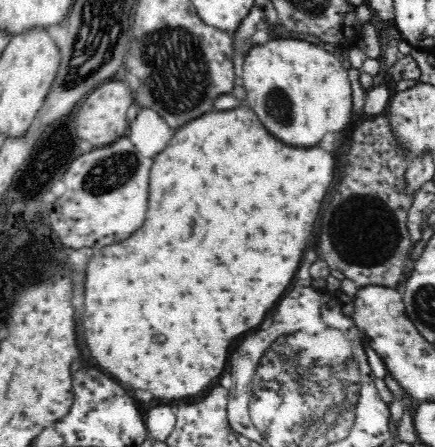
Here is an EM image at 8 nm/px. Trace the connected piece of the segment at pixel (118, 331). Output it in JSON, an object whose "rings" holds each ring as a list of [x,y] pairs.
{"rings":[[[244,102],[234,110],[210,112],[182,126],[174,134],[172,146],[154,158],[148,214],[146,214],[144,226],[136,234],[132,234],[128,240],[102,248],[98,256],[94,254],[92,260],[88,262],[86,286],[84,286],[84,306],[86,306],[84,338],[96,362],[114,378],[126,384],[132,384],[134,388],[150,390],[160,400],[182,400],[182,398],[194,400],[212,388],[212,384],[216,384],[214,380],[218,380],[220,374],[226,370],[232,344],[246,334],[244,330],[260,326],[262,320],[266,318],[264,314],[276,306],[276,302],[284,296],[284,292],[292,284],[292,278],[300,266],[302,254],[314,236],[312,232],[314,232],[316,218],[320,214],[322,200],[334,182],[334,168],[336,168],[336,160],[332,152],[326,152],[320,146],[294,148],[280,142],[262,126],[260,120],[256,120],[254,110]]]}

